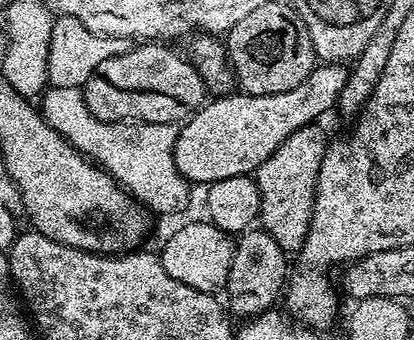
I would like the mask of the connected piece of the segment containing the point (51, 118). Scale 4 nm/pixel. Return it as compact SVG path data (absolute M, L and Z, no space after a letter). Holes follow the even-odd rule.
M50 87L40 101L39 111L45 120L73 148L78 148L98 168L104 168L138 204L150 213L173 216L189 204L191 185L175 166L175 142L178 125L138 124L118 122L112 124L95 118L80 88ZM45 100L45 101L44 101ZM153 211L153 212L152 212Z

